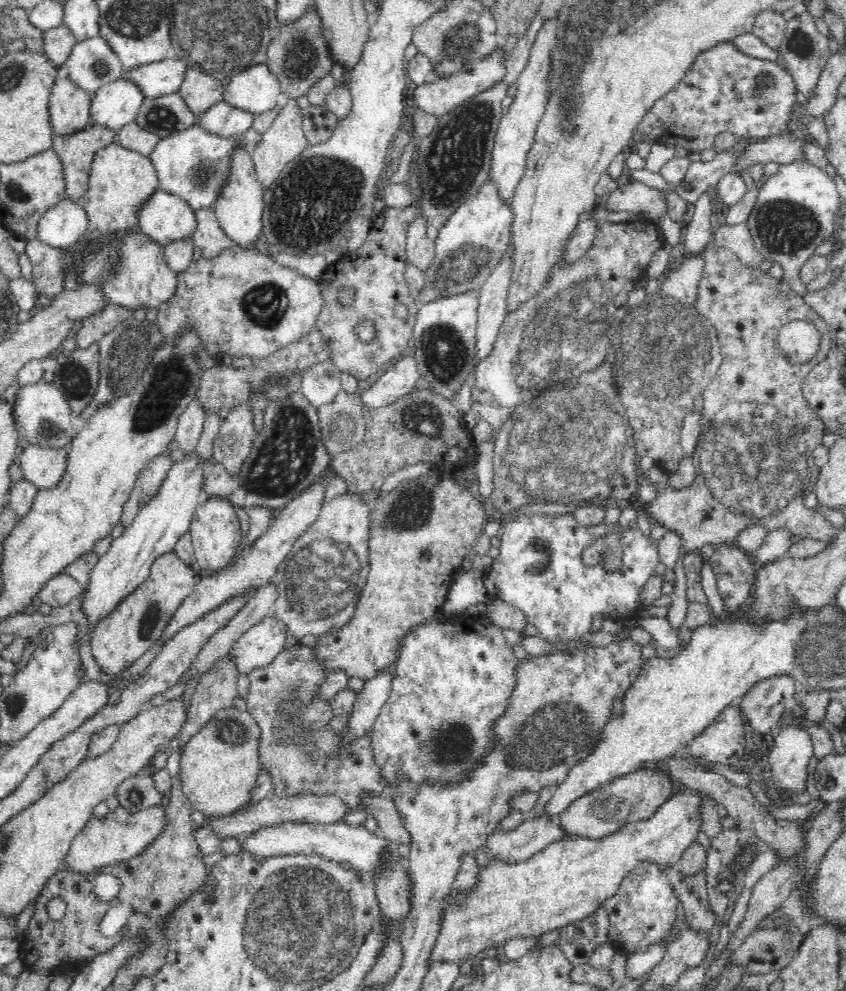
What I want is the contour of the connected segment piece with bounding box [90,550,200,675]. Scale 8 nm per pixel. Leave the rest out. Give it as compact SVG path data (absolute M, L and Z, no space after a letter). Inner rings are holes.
M175 550L156 558L149 578L124 596L104 618L93 626L91 652L100 668L108 674L120 674L156 642L180 604L194 592L200 572L187 564Z

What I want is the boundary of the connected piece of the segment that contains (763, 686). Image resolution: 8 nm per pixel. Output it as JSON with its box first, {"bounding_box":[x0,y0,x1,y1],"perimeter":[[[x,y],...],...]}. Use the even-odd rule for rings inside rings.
{"bounding_box":[739,673,799,738],"perimeter":[[[788,673],[769,676],[754,684],[739,704],[747,727],[769,738],[771,729],[779,726],[786,704],[799,690],[797,680]]]}

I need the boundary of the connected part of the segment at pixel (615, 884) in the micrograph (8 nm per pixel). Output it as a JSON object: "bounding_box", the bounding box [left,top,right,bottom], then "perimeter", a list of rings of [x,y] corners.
{"bounding_box":[427,791,702,968],"perimeter":[[[694,791],[678,792],[660,806],[652,818],[626,823],[618,831],[603,836],[575,837],[552,842],[524,861],[510,863],[502,859],[489,860],[486,866],[477,869],[475,883],[469,889],[458,891],[455,887],[445,896],[445,907],[439,916],[439,931],[427,956],[428,968],[440,962],[454,962],[460,966],[484,950],[492,953],[501,950],[508,940],[539,937],[540,934],[560,930],[567,924],[586,918],[618,890],[622,879],[640,861],[650,859],[660,863],[662,868],[668,871],[673,868],[676,872],[681,856],[697,840],[697,834],[701,831],[701,807],[702,798]]]}

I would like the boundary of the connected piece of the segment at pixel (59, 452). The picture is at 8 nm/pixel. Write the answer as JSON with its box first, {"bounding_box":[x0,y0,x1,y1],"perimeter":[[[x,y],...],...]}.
{"bounding_box":[17,443,68,489],"perimeter":[[[29,443],[23,449],[19,449],[17,461],[19,462],[24,478],[34,483],[39,489],[53,487],[64,474],[67,465],[68,450],[64,447],[57,449],[54,446],[39,443]]]}

